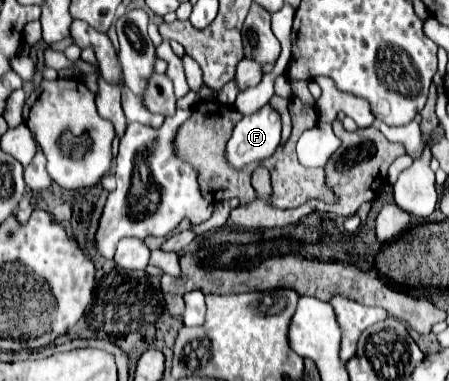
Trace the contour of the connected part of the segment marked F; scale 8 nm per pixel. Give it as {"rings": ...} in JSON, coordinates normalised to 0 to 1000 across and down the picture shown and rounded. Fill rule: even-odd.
{"rings":[[[595,273],[559,304],[528,320],[501,394],[506,430],[541,446],[563,425],[595,420],[626,367],[626,304]]]}

